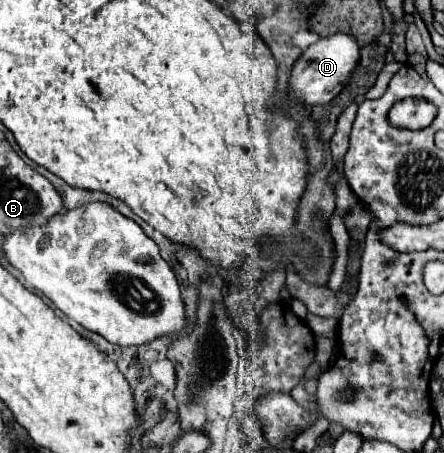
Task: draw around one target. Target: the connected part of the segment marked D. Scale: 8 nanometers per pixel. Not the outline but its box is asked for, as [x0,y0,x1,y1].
[290,34,360,106]

